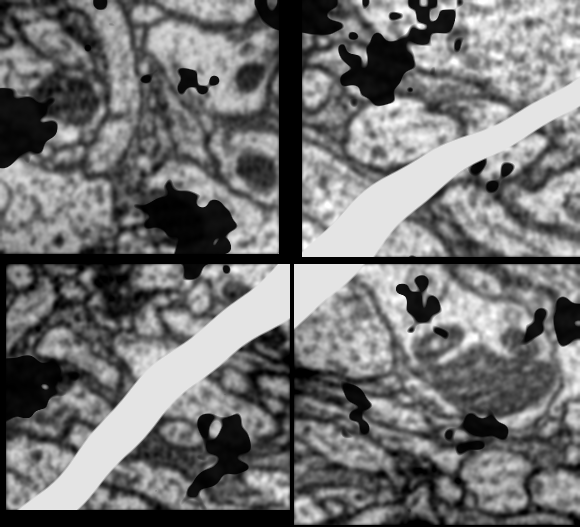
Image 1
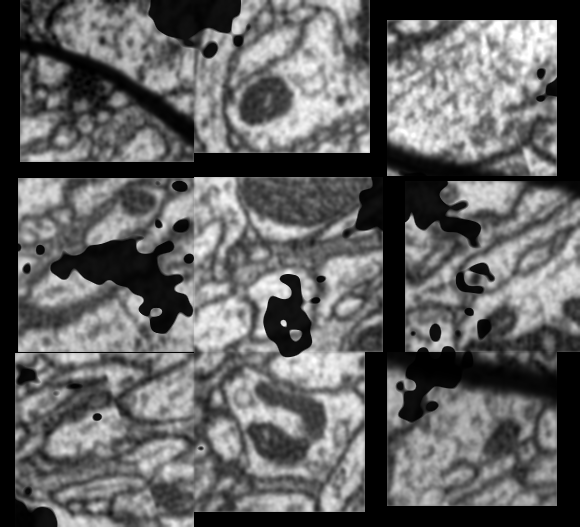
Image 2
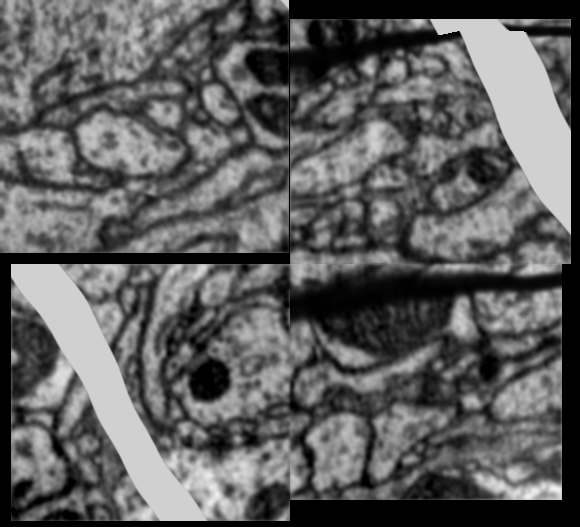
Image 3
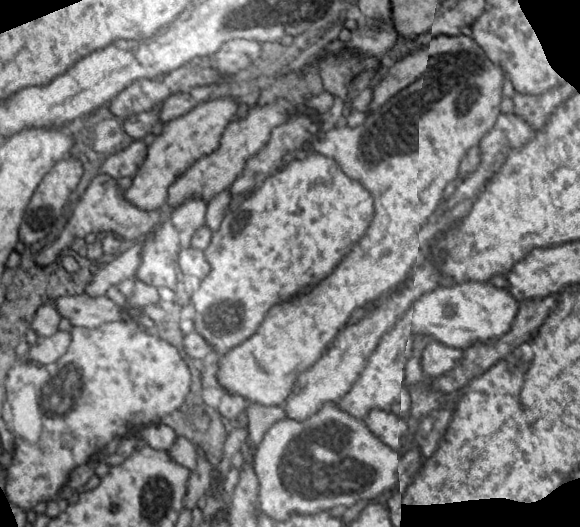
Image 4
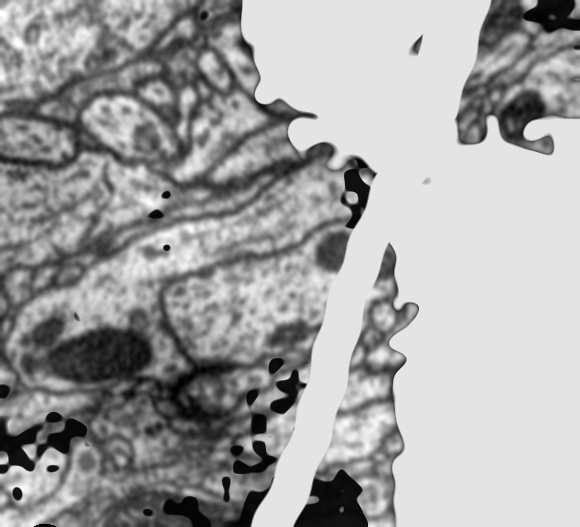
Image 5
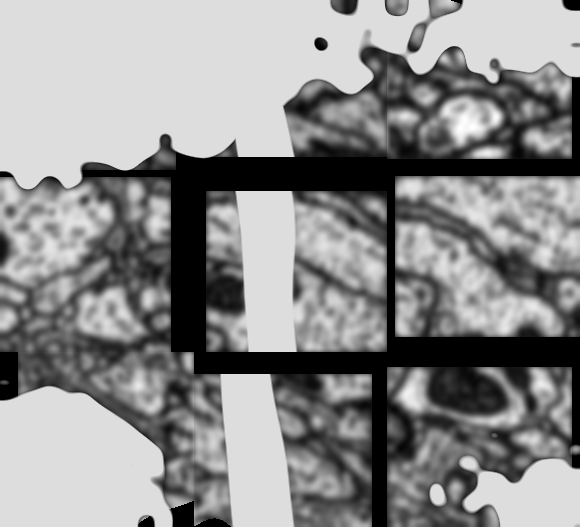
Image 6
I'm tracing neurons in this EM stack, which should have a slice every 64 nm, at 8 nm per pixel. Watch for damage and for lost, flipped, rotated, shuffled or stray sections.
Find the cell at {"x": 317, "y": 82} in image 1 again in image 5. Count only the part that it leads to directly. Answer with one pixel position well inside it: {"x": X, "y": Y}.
{"x": 213, "y": 70}

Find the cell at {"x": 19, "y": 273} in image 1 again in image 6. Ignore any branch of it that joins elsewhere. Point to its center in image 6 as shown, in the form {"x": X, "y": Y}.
{"x": 0, "y": 319}

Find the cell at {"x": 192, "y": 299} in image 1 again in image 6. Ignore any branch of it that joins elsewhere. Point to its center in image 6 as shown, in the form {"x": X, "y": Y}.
{"x": 153, "y": 299}

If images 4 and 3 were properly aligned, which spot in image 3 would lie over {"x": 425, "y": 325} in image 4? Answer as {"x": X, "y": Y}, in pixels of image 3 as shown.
{"x": 163, "y": 145}

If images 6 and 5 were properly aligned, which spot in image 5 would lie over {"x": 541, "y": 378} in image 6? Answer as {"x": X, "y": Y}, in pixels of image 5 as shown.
{"x": 17, "y": 342}

